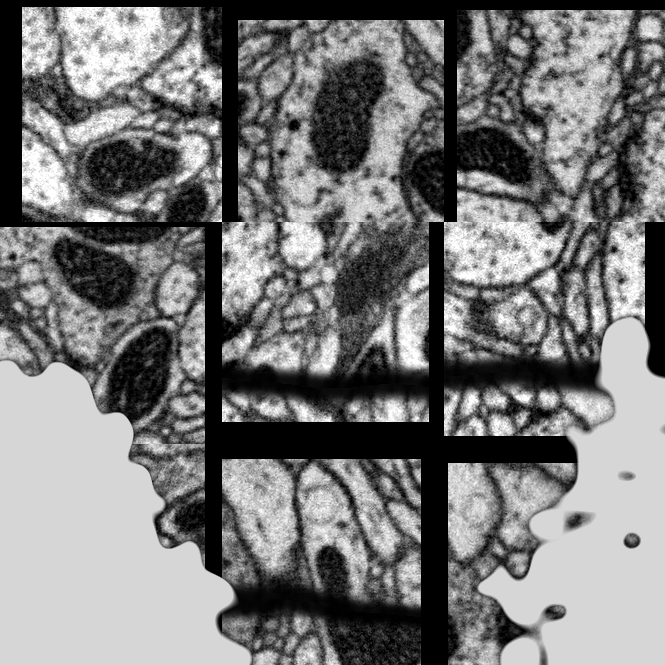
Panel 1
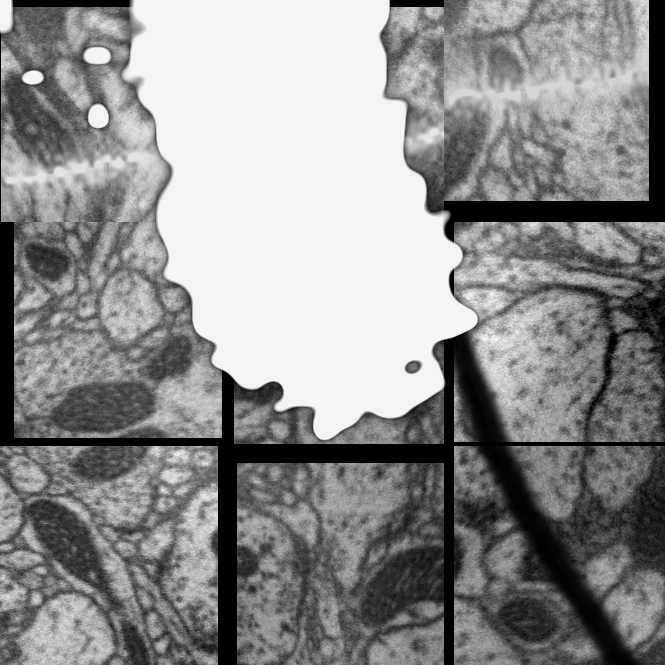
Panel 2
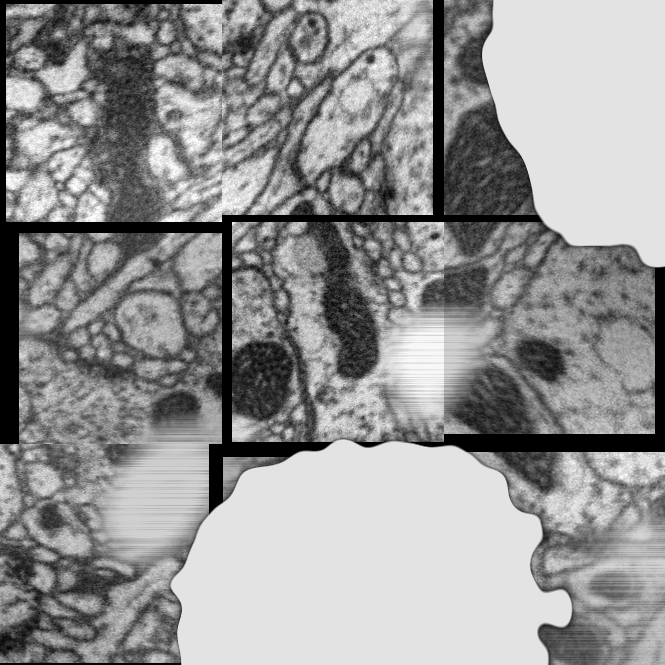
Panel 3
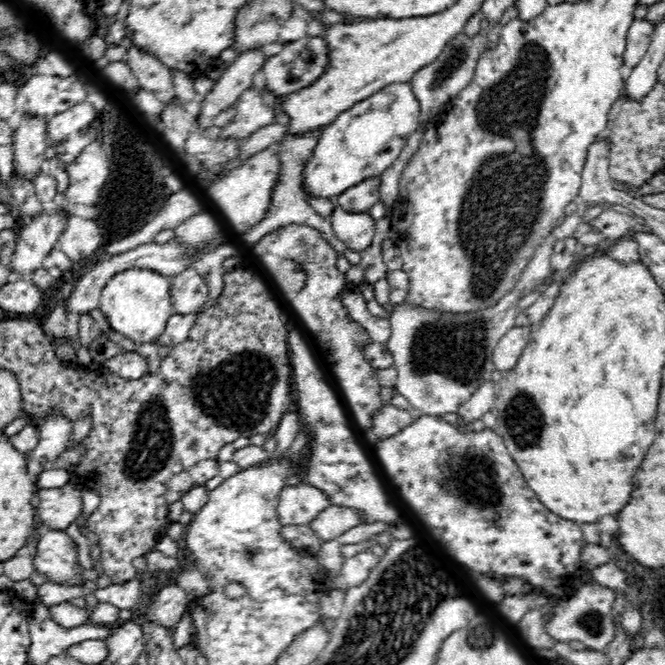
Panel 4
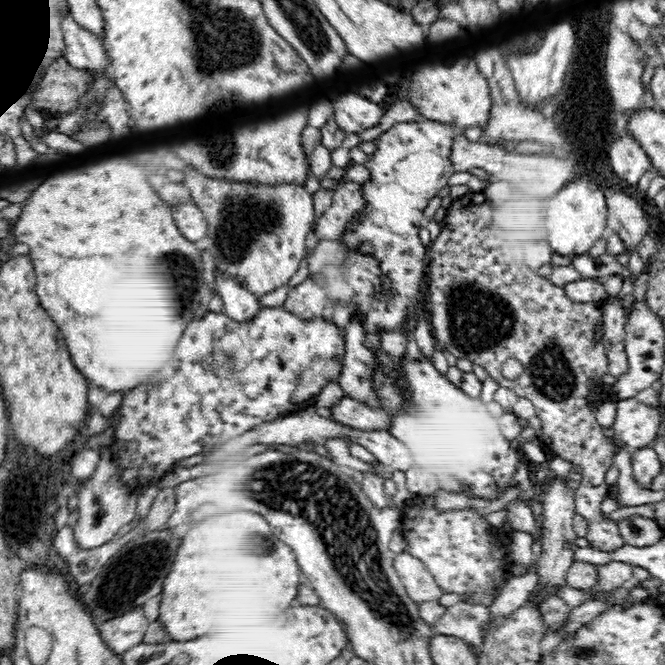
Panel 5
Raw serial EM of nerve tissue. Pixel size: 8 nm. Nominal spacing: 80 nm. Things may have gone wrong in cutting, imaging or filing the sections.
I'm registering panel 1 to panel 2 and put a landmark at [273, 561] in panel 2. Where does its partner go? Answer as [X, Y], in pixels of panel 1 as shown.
[650, 154]

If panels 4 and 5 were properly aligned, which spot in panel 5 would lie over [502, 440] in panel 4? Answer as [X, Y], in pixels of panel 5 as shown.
[199, 311]

